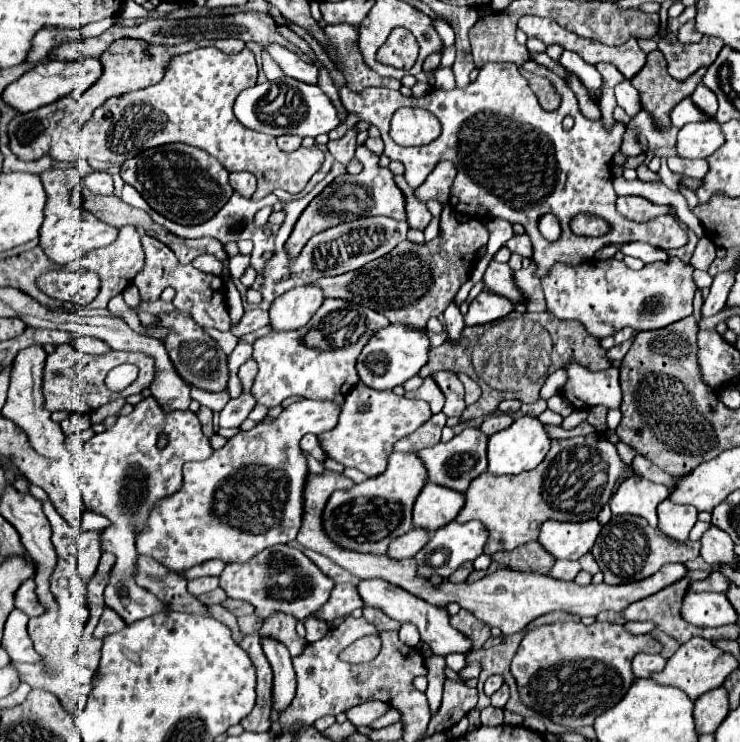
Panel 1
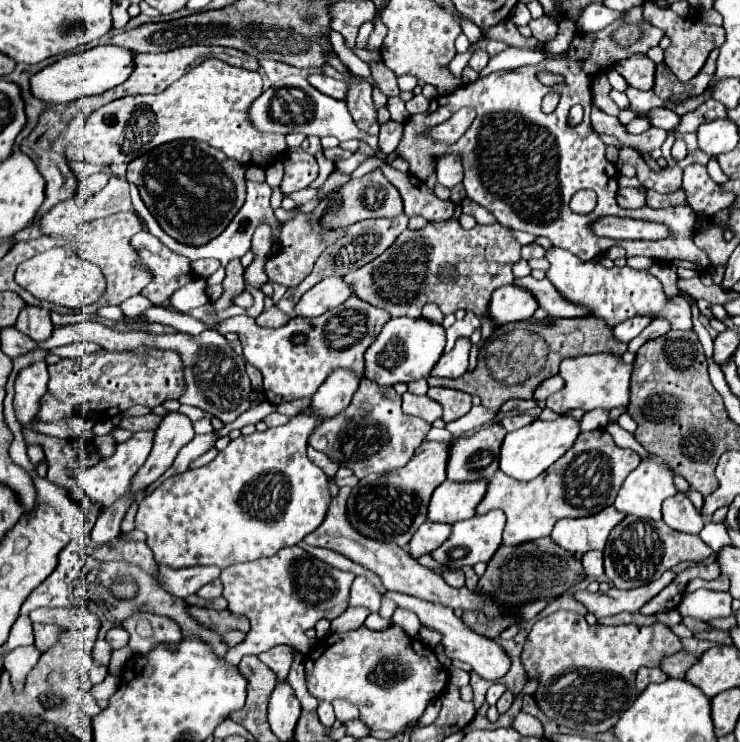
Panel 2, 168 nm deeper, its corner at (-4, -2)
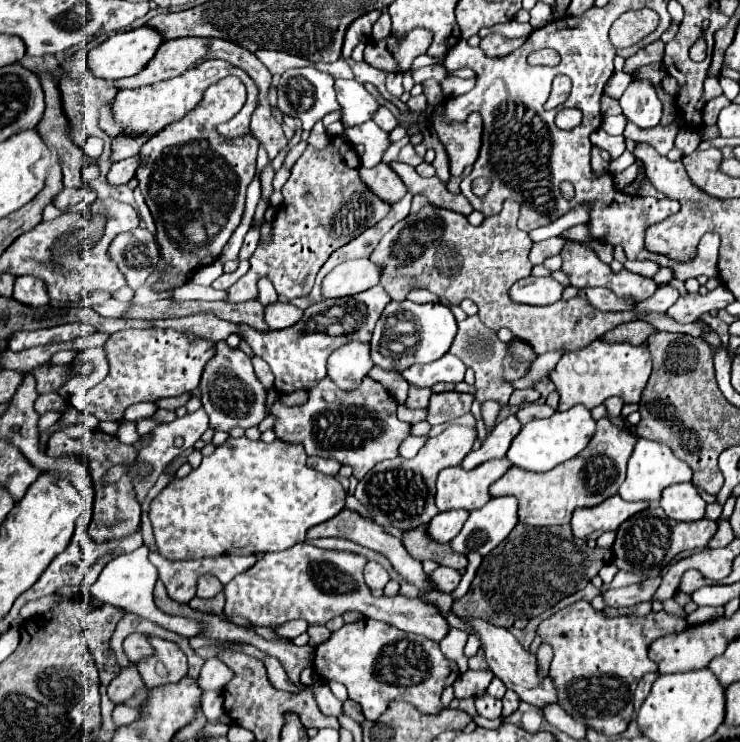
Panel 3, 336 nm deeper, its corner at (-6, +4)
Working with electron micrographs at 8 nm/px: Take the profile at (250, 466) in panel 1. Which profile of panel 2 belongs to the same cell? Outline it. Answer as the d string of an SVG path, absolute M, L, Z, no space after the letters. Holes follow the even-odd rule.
M333 371L333 375L329 375L329 379L325 379L325 383L313 395L309 415L299 413L287 425L267 429L265 433L255 431L253 435L241 435L233 439L209 465L173 475L155 487L139 503L135 517L137 529L145 531L147 535L147 545L151 547L155 561L173 569L193 565L215 565L225 569L235 563L247 563L275 555L279 549L297 545L305 535L315 531L327 515L331 493L327 475L319 467L311 467L305 451L307 439L317 423L341 413L351 403L359 381L361 377L353 375L351 371Z

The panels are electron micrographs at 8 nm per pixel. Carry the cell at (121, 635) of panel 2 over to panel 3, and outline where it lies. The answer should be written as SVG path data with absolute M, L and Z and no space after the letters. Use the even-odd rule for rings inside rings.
M131 633L131 635L123 641L123 649L125 649L129 661L135 661L135 663L137 663L141 657L151 655L151 645L147 645L145 635L141 635L141 633Z

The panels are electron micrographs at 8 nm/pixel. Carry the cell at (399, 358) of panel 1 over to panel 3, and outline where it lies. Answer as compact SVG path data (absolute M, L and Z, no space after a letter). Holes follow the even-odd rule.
M391 301L383 311L383 317L375 325L371 339L371 359L377 367L385 371L403 373L409 365L431 363L443 357L457 333L457 321L451 309L443 303L417 305L411 301Z

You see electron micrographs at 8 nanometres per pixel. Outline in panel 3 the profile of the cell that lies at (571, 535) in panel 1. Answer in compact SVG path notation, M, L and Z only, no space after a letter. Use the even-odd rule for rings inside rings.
M619 495L609 497L597 507L577 509L571 517L571 531L579 539L595 541L607 531L615 531L627 517L639 513L647 505L643 503L627 503Z

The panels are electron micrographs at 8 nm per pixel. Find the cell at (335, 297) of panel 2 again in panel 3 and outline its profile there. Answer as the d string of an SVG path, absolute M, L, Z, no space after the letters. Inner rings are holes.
M369 259L345 261L337 265L321 283L323 299L357 295L379 283L379 267Z

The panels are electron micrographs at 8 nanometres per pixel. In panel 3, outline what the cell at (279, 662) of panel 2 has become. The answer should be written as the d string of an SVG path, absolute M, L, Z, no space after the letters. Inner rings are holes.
M267 655L265 659L263 659L263 663L265 663L265 667L267 667L267 673L269 673L269 681L277 687L277 689L283 689L283 691L299 691L291 681L289 681L289 677L287 677L287 673L285 673L285 669L283 669L283 665L281 665L281 661L277 659L277 657L271 657L271 655Z

